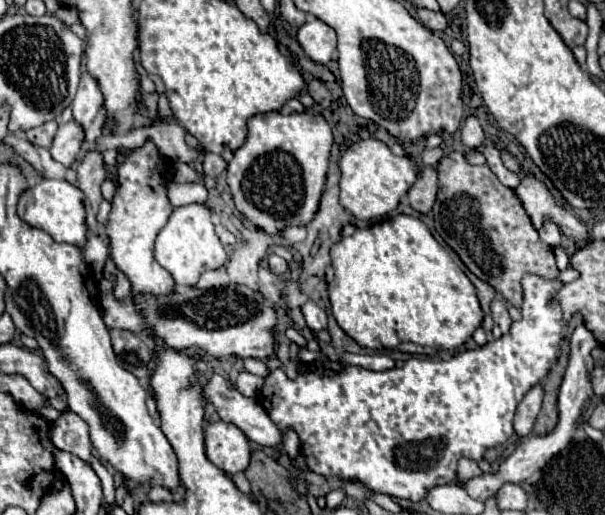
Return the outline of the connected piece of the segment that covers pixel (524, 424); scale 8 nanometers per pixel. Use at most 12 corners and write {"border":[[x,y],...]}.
{"border":[[541,385],[525,393],[515,413],[515,433],[531,433],[541,411]]}

